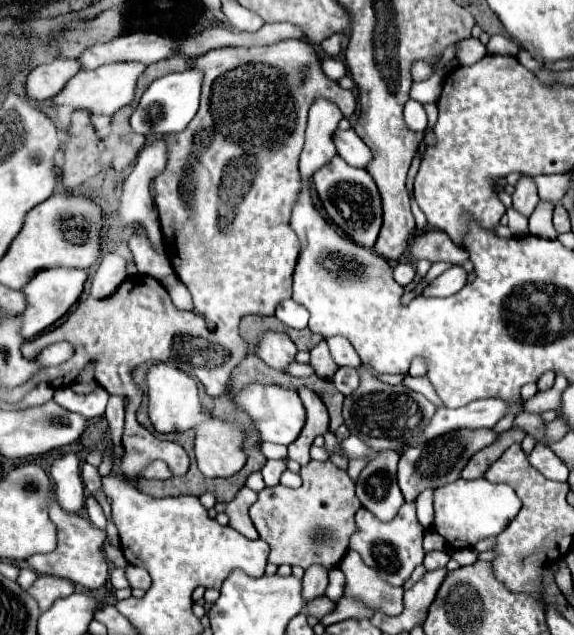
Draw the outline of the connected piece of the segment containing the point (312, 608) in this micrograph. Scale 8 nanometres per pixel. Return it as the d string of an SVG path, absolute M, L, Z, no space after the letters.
M318 597L318 599L314 599L312 603L306 603L306 613L308 613L308 615L314 615L316 619L322 619L324 615L332 613L334 605L336 605L336 603L334 603L332 599L328 599L328 597Z

